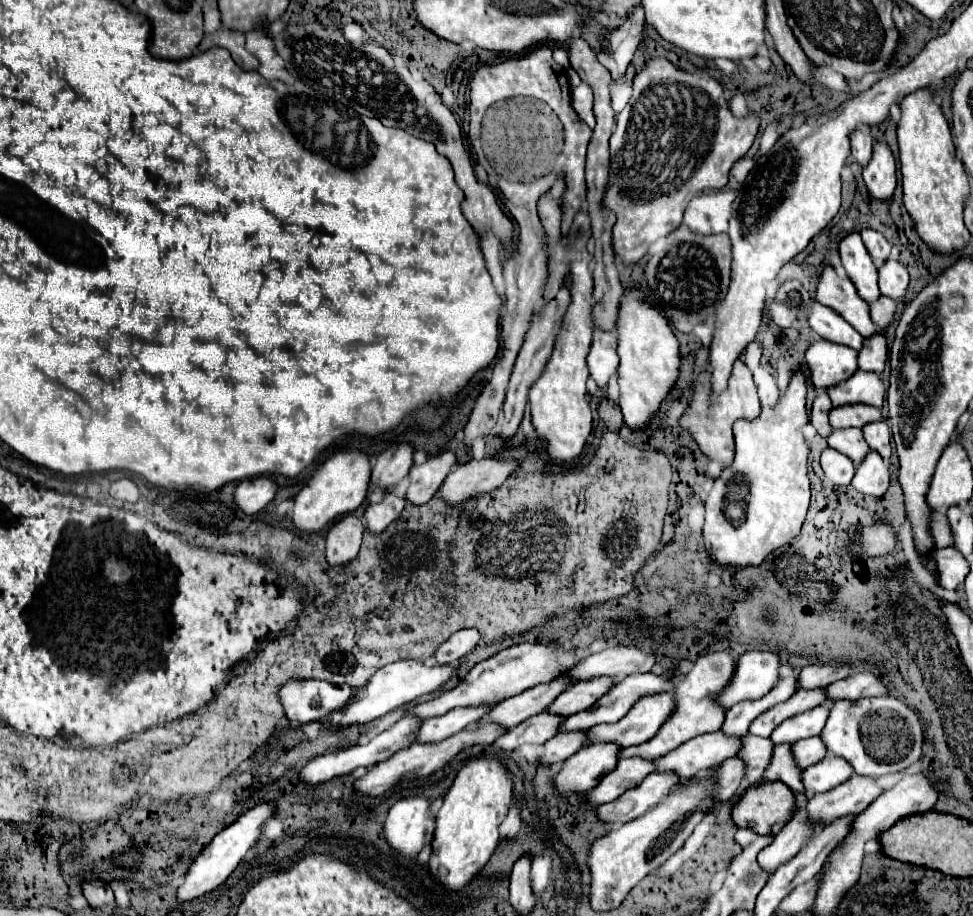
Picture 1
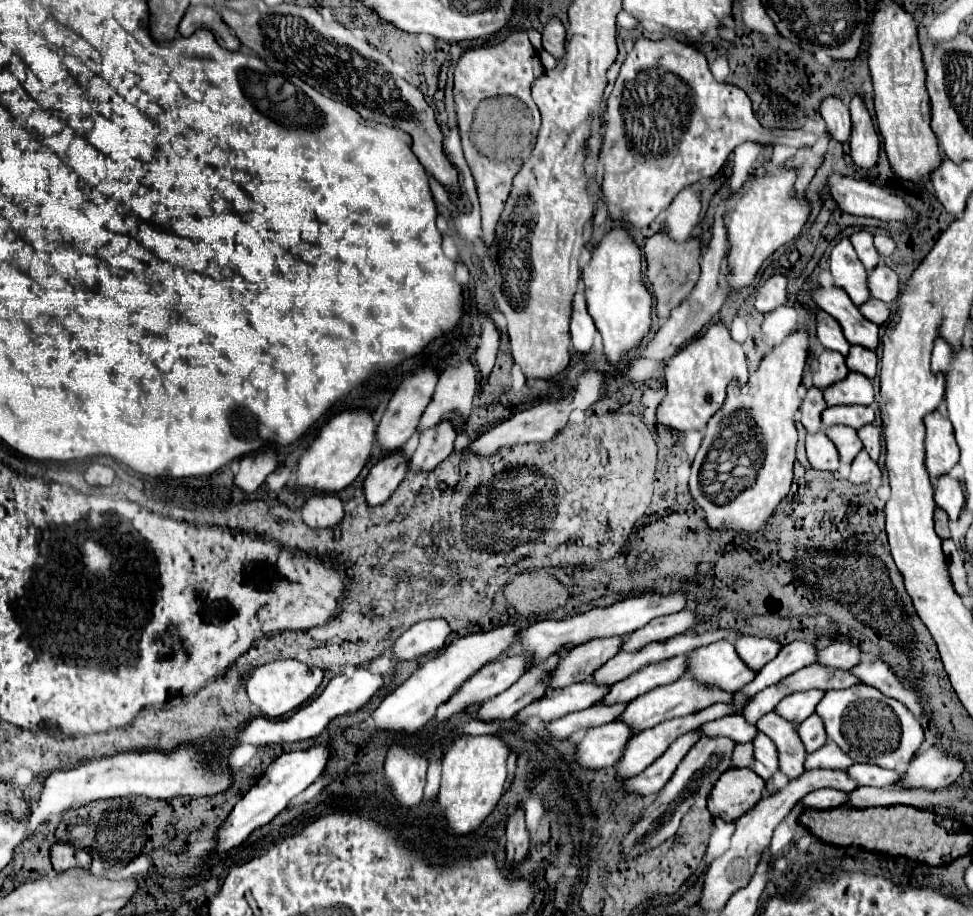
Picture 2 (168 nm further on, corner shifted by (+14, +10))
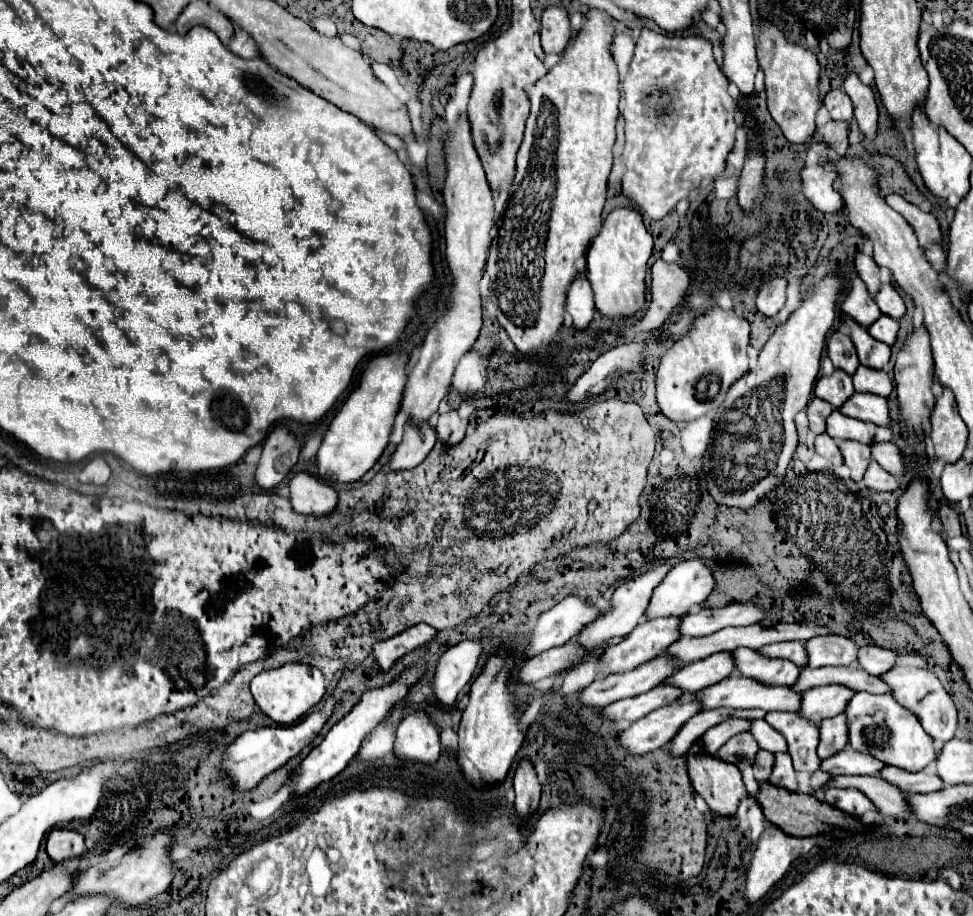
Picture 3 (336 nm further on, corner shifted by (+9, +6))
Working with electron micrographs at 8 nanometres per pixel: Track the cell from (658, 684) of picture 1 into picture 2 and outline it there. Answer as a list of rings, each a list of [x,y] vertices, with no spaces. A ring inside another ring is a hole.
[[[678,655],[654,665],[648,665],[646,669],[640,669],[638,673],[634,673],[632,677],[628,677],[626,681],[612,685],[610,693],[602,699],[602,703],[628,703],[634,697],[640,697],[648,691],[652,691],[654,687],[666,685],[666,683],[674,683],[676,679],[680,679],[686,673],[688,667],[688,655]]]

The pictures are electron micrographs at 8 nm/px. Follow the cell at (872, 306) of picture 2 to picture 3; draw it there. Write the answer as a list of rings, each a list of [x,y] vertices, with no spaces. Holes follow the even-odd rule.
[[[885,313],[879,317],[879,321],[875,321],[869,329],[869,335],[887,343],[887,345],[893,345],[895,343],[895,337],[897,337],[897,331],[899,331],[899,323],[893,319],[893,317],[887,317]]]

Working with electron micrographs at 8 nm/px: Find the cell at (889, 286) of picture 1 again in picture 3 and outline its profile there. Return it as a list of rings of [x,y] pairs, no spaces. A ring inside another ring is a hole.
[[[885,283],[879,293],[875,295],[875,303],[883,313],[887,313],[893,319],[899,319],[905,315],[905,303],[893,283]]]

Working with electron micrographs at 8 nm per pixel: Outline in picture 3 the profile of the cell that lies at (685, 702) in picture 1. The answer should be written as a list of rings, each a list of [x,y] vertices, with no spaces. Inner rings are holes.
[[[739,647],[731,651],[735,661],[735,671],[743,677],[751,677],[755,681],[763,681],[763,685],[793,685],[799,667],[787,659],[771,659],[763,657],[753,649]]]

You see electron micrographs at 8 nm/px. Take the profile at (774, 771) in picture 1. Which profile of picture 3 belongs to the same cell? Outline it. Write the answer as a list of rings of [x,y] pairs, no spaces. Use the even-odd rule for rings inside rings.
[[[767,713],[765,721],[783,733],[795,771],[813,773],[819,769],[821,761],[815,753],[819,743],[817,725],[799,717],[799,713]]]

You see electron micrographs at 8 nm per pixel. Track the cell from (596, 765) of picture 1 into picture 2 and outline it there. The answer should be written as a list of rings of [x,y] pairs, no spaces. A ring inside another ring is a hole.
[[[612,721],[602,727],[594,727],[586,733],[578,745],[578,763],[590,769],[602,769],[614,765],[626,743],[634,737],[634,729],[624,721]]]

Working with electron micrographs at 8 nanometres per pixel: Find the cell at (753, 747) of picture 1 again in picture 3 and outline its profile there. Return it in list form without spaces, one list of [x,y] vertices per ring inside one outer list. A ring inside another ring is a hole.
[[[775,753],[775,765],[773,765],[773,773],[769,777],[769,783],[771,785],[779,785],[779,787],[789,789],[789,791],[797,789],[795,769],[791,765],[789,753]]]

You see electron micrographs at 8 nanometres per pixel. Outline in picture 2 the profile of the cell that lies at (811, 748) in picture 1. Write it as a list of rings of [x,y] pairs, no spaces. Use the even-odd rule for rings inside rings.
[[[816,713],[810,715],[804,723],[798,725],[798,733],[800,733],[808,753],[820,749],[826,743],[826,729],[824,729],[824,723],[822,723],[820,715],[816,715]]]

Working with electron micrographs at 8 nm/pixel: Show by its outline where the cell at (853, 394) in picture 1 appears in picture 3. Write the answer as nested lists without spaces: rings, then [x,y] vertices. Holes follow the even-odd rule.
[[[853,393],[847,405],[841,405],[843,415],[871,421],[875,425],[889,425],[889,409],[885,397],[875,397],[873,393]]]

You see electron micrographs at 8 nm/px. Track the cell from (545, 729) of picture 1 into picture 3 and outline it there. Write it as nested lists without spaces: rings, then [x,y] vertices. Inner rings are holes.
[[[657,657],[627,673],[615,673],[605,679],[593,681],[577,693],[577,699],[585,707],[603,709],[619,699],[647,693],[649,689],[657,687],[663,679],[667,679],[675,669],[679,669],[679,663],[675,659]]]

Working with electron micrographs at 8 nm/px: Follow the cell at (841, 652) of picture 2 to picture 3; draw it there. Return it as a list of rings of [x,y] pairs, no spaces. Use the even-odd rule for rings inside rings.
[[[859,647],[857,653],[857,665],[873,675],[883,675],[885,671],[889,671],[895,659],[897,659],[895,651],[883,647]]]

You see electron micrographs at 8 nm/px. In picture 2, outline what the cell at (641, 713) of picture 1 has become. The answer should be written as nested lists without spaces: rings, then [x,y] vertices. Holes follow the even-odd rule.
[[[682,677],[676,683],[656,687],[652,691],[648,691],[646,695],[640,695],[634,701],[630,701],[626,711],[622,713],[620,721],[626,721],[638,733],[638,731],[650,729],[650,727],[654,727],[662,721],[668,721],[668,719],[674,719],[674,717],[684,717],[684,715],[690,715],[690,713],[698,713],[700,709],[706,709],[714,703],[730,703],[730,701],[734,701],[734,695],[736,693],[728,693],[724,689],[704,685],[704,683],[696,681],[694,677]]]

